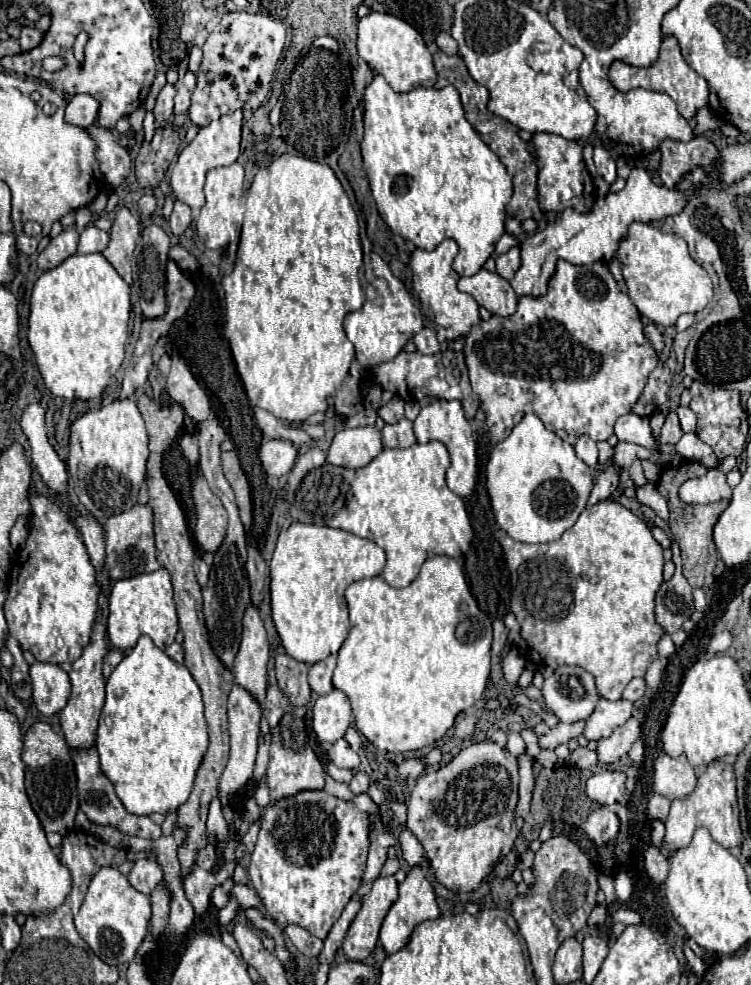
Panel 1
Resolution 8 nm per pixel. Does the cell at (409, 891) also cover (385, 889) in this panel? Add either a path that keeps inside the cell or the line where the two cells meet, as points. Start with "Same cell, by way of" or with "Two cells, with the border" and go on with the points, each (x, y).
Two cells, with the border (378, 944), (383, 921), (388, 915), (392, 904), (398, 899), (399, 884)

